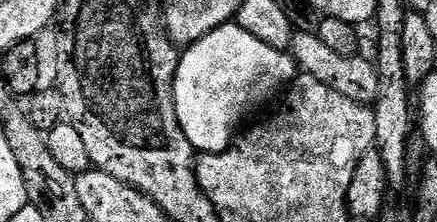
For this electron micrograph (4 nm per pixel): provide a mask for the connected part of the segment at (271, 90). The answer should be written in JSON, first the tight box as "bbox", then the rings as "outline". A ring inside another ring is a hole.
{"bbox":[174,23,298,154],"outline":[[[235,23],[223,25],[180,54],[174,83],[178,123],[197,154],[226,151],[243,121],[271,97],[279,98],[297,76],[298,66],[291,52],[254,39],[250,31]]]}

